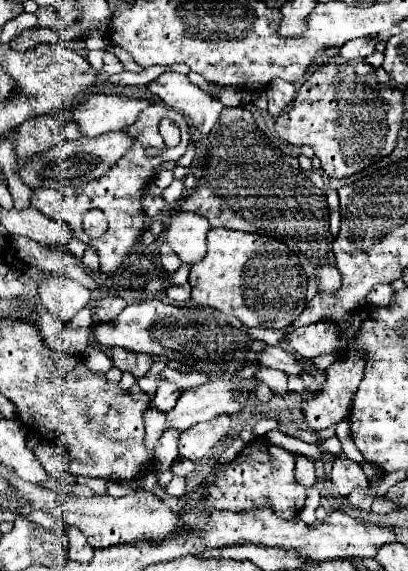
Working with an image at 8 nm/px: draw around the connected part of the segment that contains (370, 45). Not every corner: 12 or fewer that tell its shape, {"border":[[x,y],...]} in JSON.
{"border":[[378,37],[352,39],[340,47],[350,61],[374,53]]}

